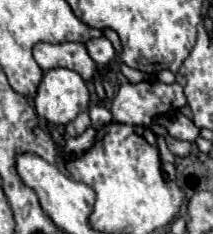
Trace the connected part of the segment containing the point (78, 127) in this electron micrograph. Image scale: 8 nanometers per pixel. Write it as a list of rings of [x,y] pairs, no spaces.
[[[82,112],[74,121],[68,122],[64,128],[66,128],[68,136],[78,136],[78,134],[82,134],[90,125],[91,120],[88,112]]]

